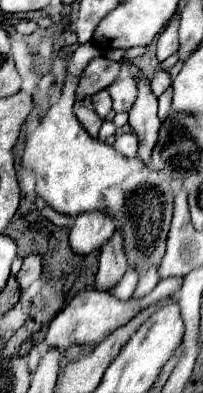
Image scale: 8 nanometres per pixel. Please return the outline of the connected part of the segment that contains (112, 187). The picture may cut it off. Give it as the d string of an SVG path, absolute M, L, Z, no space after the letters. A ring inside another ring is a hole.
M93 42L81 44L73 52L61 100L49 108L39 128L27 136L23 164L33 168L37 176L37 194L53 210L67 216L93 210L109 214L115 220L117 230L123 232L129 266L143 274L147 268L159 266L165 252L167 232L173 218L171 178L161 170L151 170L149 164L143 164L143 160L121 156L107 142L87 136L75 118L73 104L77 80L87 62L95 56L101 56L101 48L93 46Z

